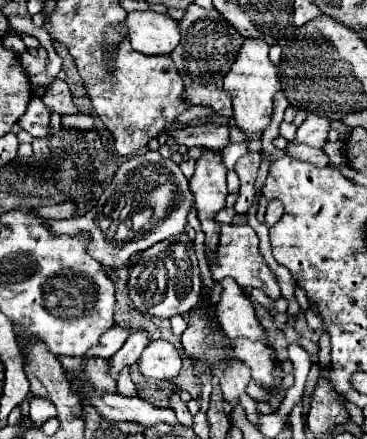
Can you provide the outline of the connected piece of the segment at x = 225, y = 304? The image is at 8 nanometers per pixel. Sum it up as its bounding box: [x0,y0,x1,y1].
[215,279,267,341]

